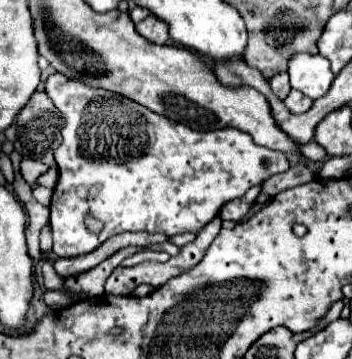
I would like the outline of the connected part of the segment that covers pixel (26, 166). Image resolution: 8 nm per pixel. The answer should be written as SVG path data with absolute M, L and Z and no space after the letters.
M24 158L22 162L20 162L20 174L22 174L22 178L26 180L26 184L34 184L34 180L40 176L40 174L44 174L48 170L48 166L46 164L40 164L40 162L36 162L36 160L30 160L30 158Z

